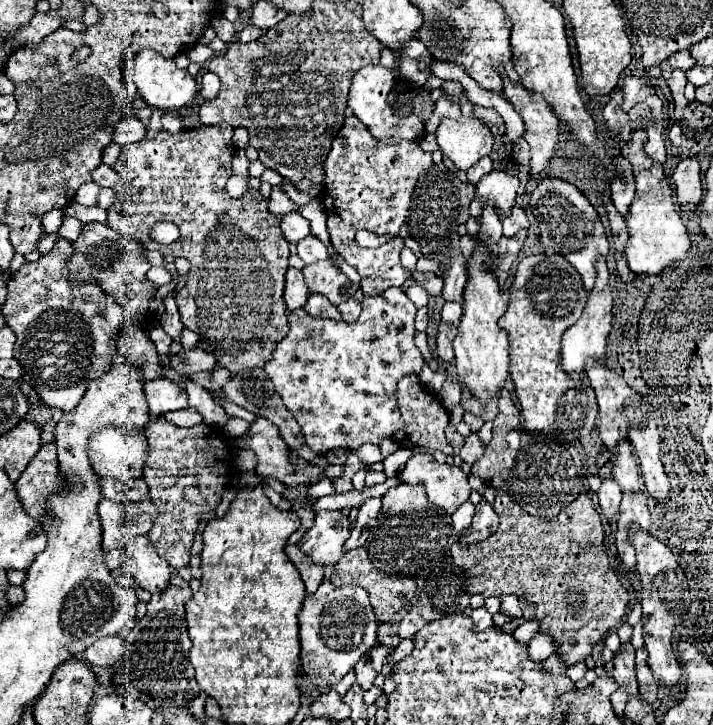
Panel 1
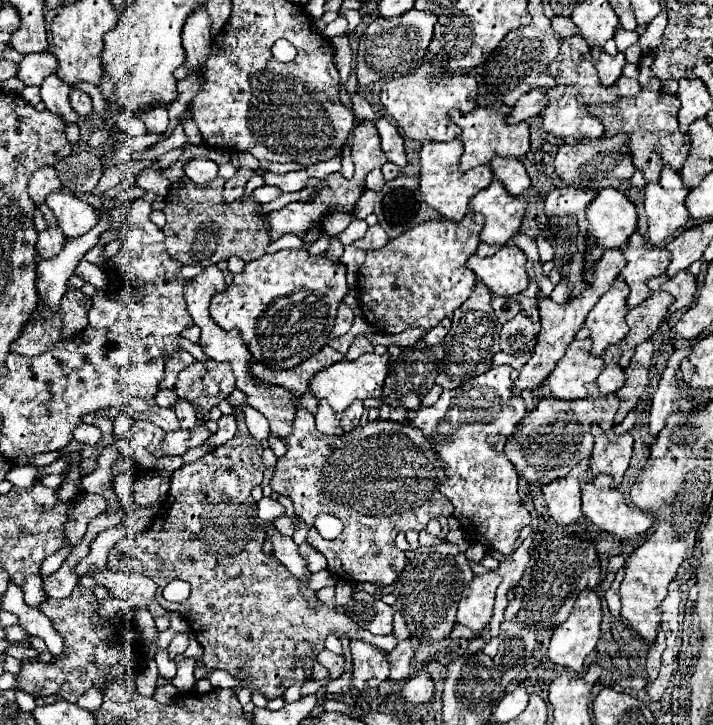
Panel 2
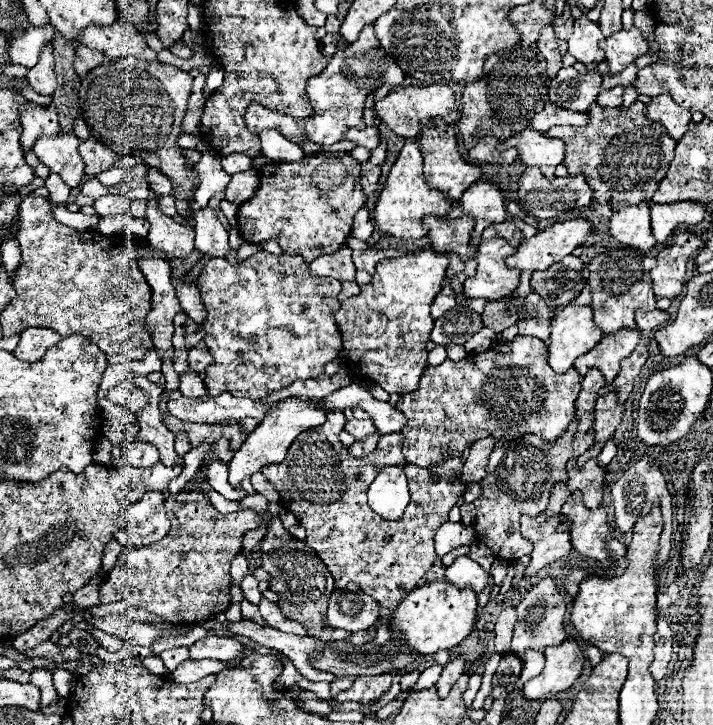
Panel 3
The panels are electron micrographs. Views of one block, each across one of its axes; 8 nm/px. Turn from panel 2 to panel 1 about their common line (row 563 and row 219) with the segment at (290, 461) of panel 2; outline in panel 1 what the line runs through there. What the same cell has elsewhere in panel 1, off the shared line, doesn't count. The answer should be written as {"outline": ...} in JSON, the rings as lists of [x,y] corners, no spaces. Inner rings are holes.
{"outline":[[[348,116],[332,148],[324,160],[324,208],[328,216],[328,232],[334,250],[358,270],[362,282],[360,288],[366,296],[382,294],[390,286],[402,286],[410,274],[400,264],[400,250],[404,240],[398,236],[400,226],[406,222],[412,206],[412,196],[418,180],[434,166],[432,154],[424,152],[418,140],[402,140],[396,144],[384,144],[376,140],[370,130]],[[358,230],[378,232],[392,236],[376,250],[360,248],[354,242]]]}

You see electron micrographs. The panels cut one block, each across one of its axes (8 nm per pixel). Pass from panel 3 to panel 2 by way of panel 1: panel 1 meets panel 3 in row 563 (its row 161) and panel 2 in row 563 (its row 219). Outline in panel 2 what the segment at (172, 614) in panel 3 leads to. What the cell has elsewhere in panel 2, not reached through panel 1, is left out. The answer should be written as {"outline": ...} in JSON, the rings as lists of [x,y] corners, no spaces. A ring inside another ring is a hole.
{"outline":[[[234,408],[234,416],[238,422],[236,436],[228,444],[218,446],[192,464],[184,464],[172,474],[168,498],[164,498],[160,510],[154,514],[152,526],[142,534],[132,534],[118,542],[108,554],[108,568],[112,572],[130,570],[152,578],[158,584],[158,604],[186,618],[192,634],[204,648],[204,664],[210,670],[228,670],[232,676],[242,672],[250,682],[242,682],[240,686],[262,690],[268,698],[278,698],[286,692],[286,688],[298,680],[306,680],[312,674],[312,664],[316,662],[318,652],[324,650],[324,640],[330,634],[336,634],[338,638],[346,636],[348,640],[364,640],[386,652],[396,646],[396,638],[392,634],[370,634],[368,630],[354,624],[346,614],[332,610],[332,606],[324,602],[320,608],[310,608],[310,602],[300,594],[300,582],[290,578],[292,574],[274,556],[266,556],[262,552],[266,536],[262,520],[256,512],[256,502],[250,496],[252,488],[262,482],[262,446],[250,440],[244,424],[244,412]],[[174,578],[192,584],[192,594],[182,604],[162,598],[164,586]],[[300,640],[310,640],[314,646],[314,654],[306,660],[294,658],[294,646]]]}

